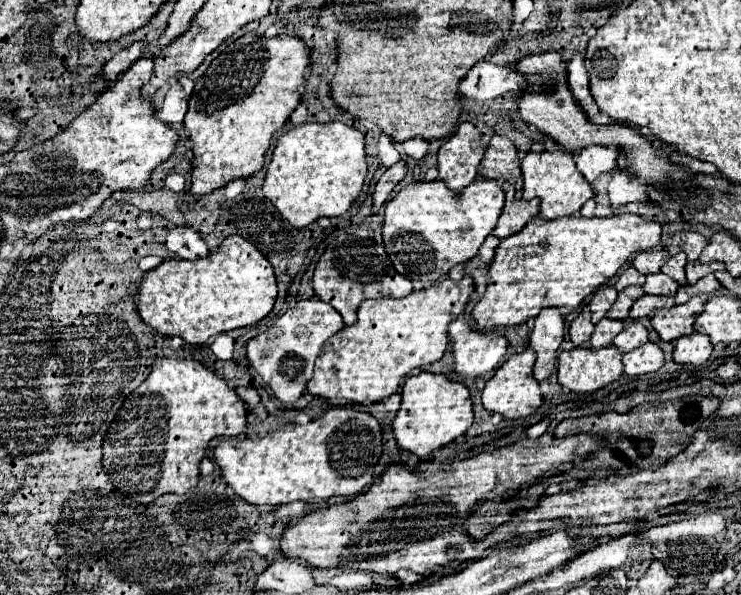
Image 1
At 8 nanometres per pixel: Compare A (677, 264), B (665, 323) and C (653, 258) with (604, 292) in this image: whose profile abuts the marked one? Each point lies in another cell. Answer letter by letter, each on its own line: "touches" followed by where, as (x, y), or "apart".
A: apart
B: apart
C: apart

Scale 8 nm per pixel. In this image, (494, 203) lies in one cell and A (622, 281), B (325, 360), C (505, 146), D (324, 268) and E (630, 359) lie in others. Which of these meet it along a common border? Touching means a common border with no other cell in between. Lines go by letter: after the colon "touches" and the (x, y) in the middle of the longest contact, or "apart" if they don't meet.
A: apart
B: touches (436, 281)
C: touches (492, 179)
D: touches (392, 264)
E: apart

